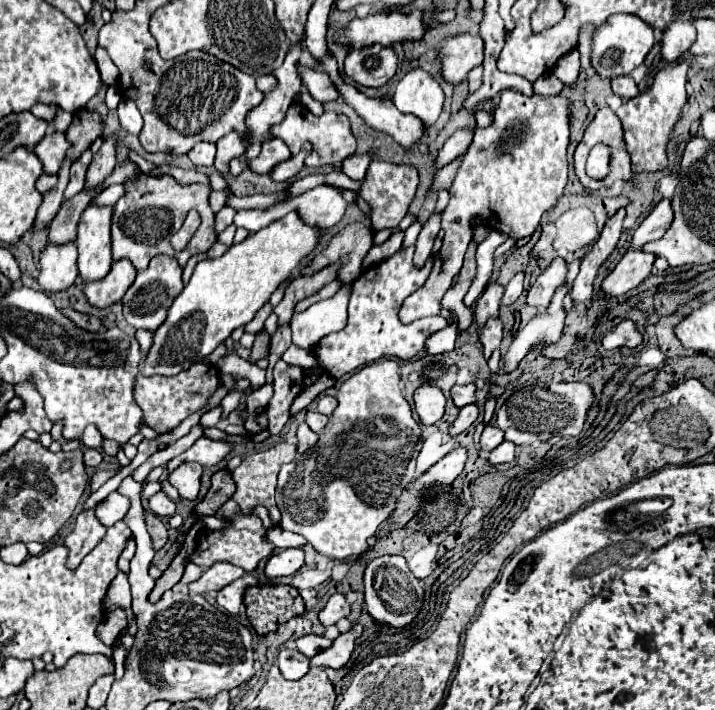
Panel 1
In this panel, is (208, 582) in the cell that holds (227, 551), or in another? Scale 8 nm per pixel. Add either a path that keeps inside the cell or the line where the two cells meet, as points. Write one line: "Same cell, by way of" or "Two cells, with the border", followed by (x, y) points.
Two cells, with the border (206, 567), (226, 562), (237, 565), (248, 573)

